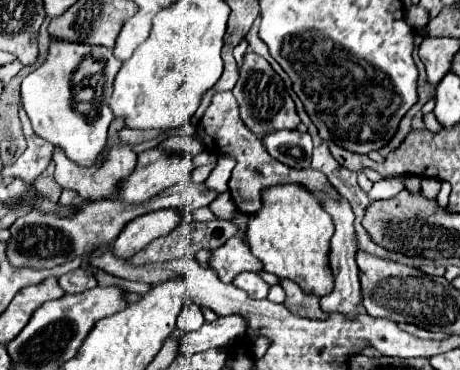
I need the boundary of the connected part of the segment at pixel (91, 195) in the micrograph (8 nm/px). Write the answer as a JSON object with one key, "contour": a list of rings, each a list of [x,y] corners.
{"contour":[[[117,145],[105,151],[105,163],[101,163],[101,167],[85,167],[85,171],[81,171],[81,167],[73,167],[73,163],[69,163],[69,159],[65,159],[65,155],[61,155],[61,151],[57,149],[53,153],[53,161],[55,161],[55,181],[63,189],[75,191],[83,201],[99,201],[99,199],[115,199],[125,177],[133,173],[137,165],[137,155],[129,145]]]}

